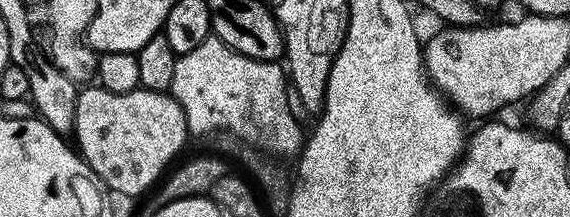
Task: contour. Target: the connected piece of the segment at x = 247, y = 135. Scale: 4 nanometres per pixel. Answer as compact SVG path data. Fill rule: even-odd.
M212 36L178 57L171 87L174 100L185 113L190 135L230 130L245 142L261 142L262 151L296 155L302 149L303 134L301 138L301 126L289 111L285 90L287 74L277 62L248 58Z

